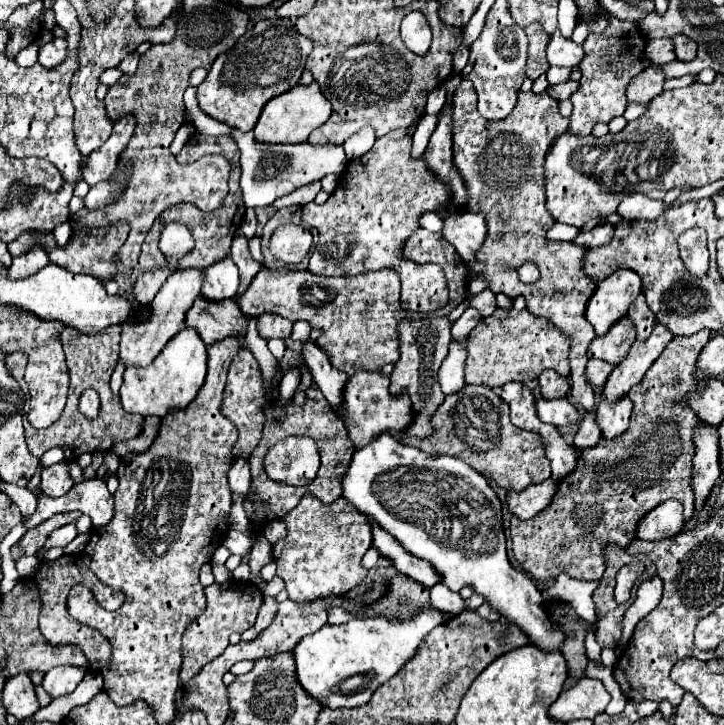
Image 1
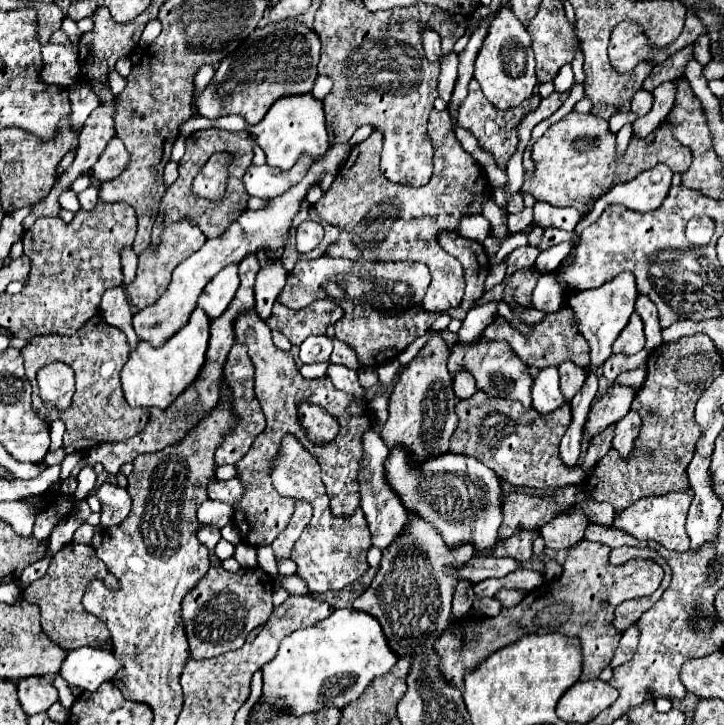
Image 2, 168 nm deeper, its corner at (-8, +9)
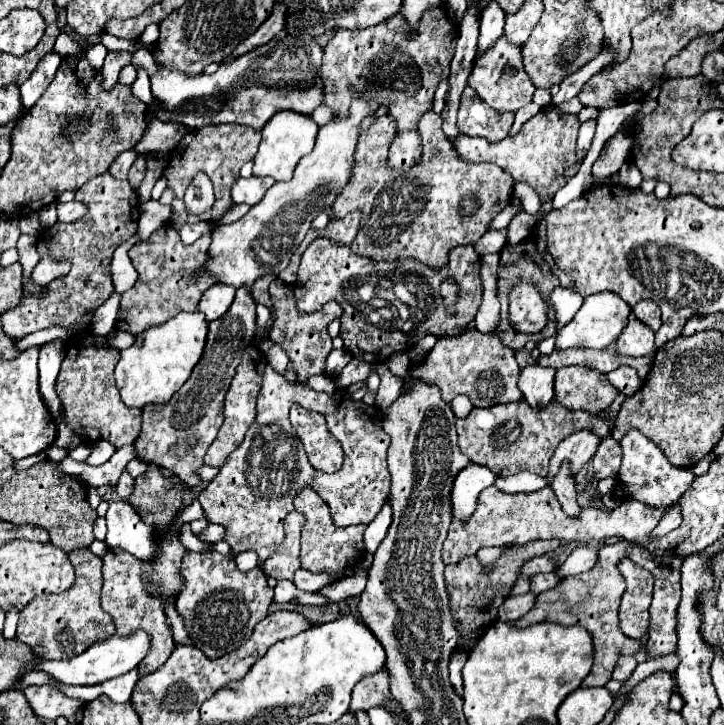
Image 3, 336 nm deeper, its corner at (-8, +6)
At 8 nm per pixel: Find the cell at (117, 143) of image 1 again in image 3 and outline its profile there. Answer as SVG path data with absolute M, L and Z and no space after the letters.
M130 149L130 151L122 151L122 153L112 161L108 173L110 173L112 177L116 177L116 179L126 179L128 169L130 169L130 165L134 163L134 159L136 159L136 151L132 151L132 149Z

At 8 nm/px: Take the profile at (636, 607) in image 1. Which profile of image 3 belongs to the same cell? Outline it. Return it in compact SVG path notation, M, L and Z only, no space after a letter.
M624 655L624 657L620 657L620 661L616 663L616 669L614 669L614 673L612 673L612 679L618 679L618 681L626 681L630 675L632 675L632 671L636 669L636 665L638 665L638 661L636 661L636 657L632 655Z

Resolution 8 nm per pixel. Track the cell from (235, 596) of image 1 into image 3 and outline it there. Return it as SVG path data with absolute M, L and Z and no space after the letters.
M188 553L182 563L182 575L186 583L176 599L176 611L184 619L190 641L208 659L218 659L242 647L250 639L256 623L268 615L274 599L274 589L268 587L260 567L242 573L234 559L220 553Z

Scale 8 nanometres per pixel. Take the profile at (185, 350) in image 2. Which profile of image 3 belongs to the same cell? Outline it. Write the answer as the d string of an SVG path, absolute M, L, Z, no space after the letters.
M178 313L168 319L164 325L152 327L142 333L142 339L132 347L120 353L120 361L116 365L116 387L120 389L120 397L128 407L142 409L144 405L164 405L170 401L176 389L180 389L194 365L200 361L204 343L208 333L208 321L204 313Z

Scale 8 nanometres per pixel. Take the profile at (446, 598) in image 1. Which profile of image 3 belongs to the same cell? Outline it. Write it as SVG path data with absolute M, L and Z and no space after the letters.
M532 593L518 595L518 597L508 597L500 605L500 609L498 609L498 619L500 621L506 621L506 623L516 621L520 615L524 615L524 613L528 613L532 609L534 599L536 599L536 595L532 595Z

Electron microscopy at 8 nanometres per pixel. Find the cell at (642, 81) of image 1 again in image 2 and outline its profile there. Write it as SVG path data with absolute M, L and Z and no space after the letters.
M692 46L688 48L682 48L680 52L672 54L668 60L664 60L662 64L656 64L650 72L650 76L644 80L642 88L646 88L648 92L652 92L656 86L660 86L662 82L668 82L668 80L676 80L676 78L682 78L684 76L684 70L686 70L686 64L688 60L692 60Z

